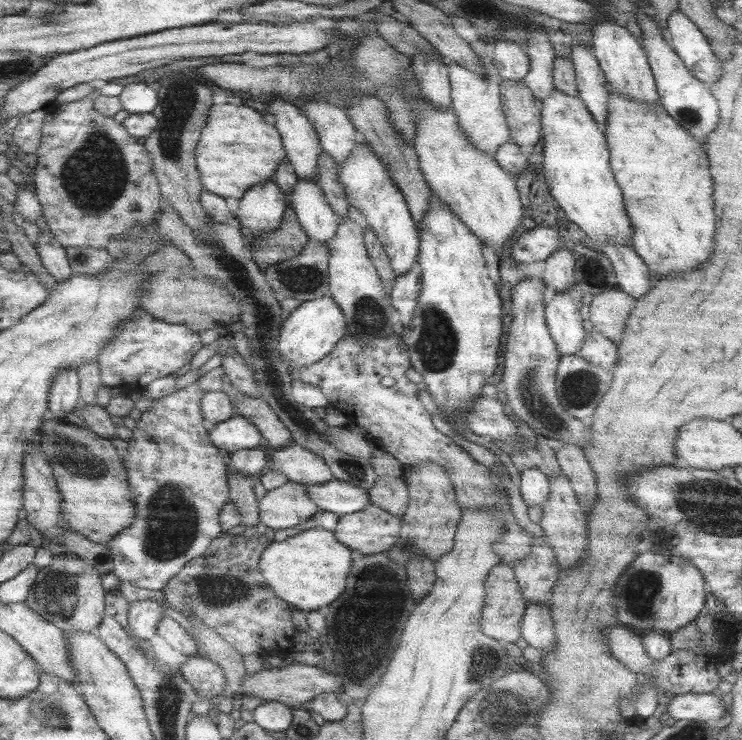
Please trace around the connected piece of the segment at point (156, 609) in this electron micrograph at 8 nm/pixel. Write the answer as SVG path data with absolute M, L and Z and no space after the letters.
M137 600L129 606L127 612L127 626L129 626L129 636L133 642L149 640L157 634L157 624L165 616L165 600Z

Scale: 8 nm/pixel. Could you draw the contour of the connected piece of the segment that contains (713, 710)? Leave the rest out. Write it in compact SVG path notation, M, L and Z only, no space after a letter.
M675 694L665 706L665 718L675 718L677 722L697 720L715 724L723 716L723 702L713 694Z

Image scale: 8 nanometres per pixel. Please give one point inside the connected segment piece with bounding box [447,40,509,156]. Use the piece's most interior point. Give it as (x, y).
(475, 101)

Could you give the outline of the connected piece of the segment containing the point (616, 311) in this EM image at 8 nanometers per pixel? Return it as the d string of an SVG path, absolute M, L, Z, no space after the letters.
M617 288L601 292L593 296L589 304L589 322L593 324L593 330L601 336L605 336L615 346L621 340L621 334L625 330L625 320L629 312L633 310L635 300Z

